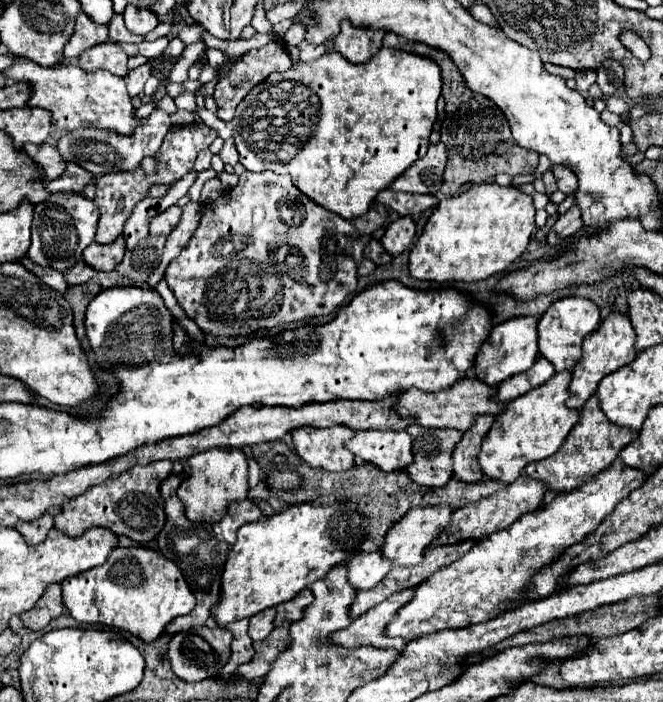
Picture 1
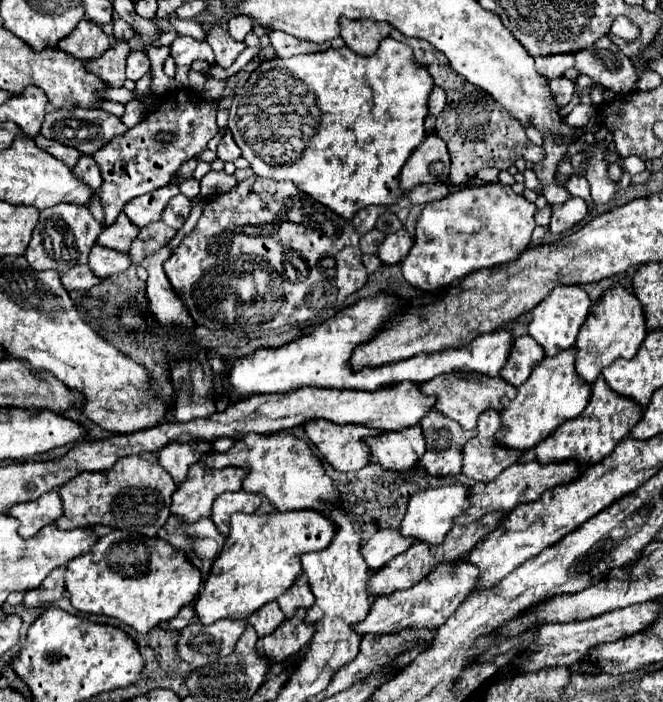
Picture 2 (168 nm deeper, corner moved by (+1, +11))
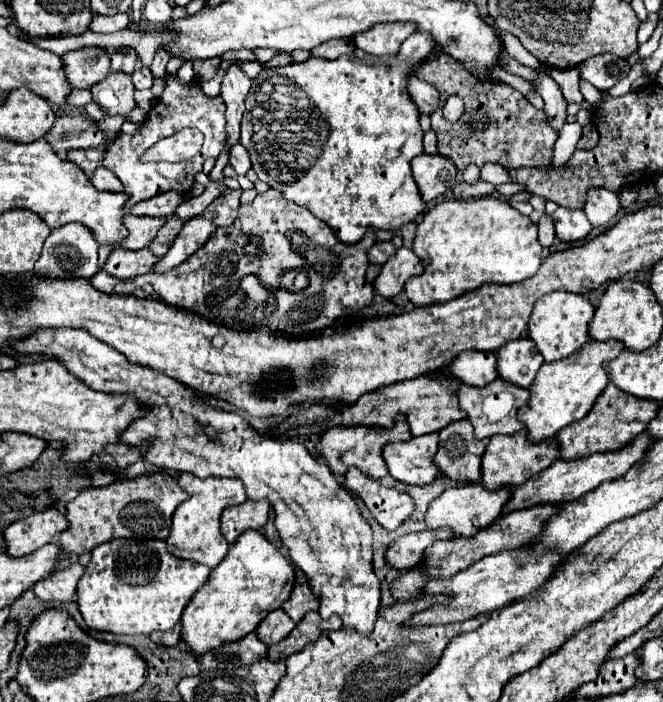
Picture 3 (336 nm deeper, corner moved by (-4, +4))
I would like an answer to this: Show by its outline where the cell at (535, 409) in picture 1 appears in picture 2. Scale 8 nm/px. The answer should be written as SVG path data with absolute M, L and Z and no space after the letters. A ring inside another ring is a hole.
M575 348L567 352L559 352L553 358L545 358L539 362L529 380L517 388L517 396L513 400L505 398L501 414L501 430L495 436L495 442L503 448L527 452L541 440L545 440L557 426L565 420L575 418L583 412L591 396L591 384L583 382L575 372Z

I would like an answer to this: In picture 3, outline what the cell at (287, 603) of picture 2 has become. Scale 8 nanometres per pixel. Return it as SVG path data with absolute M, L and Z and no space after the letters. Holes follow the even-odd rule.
M294 567L294 573L296 573L296 583L290 593L290 599L282 605L282 609L294 621L300 621L308 611L318 611L318 597L312 595L308 579L302 575L302 571L298 567Z

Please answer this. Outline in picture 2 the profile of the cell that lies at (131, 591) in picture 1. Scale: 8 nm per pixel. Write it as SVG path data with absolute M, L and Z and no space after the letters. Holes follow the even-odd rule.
M113 530L111 534L99 538L97 544L93 546L93 550L91 550L89 554L79 556L79 558L75 558L75 560L71 560L71 562L67 564L67 570L65 570L65 588L67 588L67 592L69 592L69 598L71 598L73 608L77 608L77 610L81 610L81 612L87 612L87 614L105 614L105 616L117 618L117 620L133 626L139 634L147 634L147 632L149 632L151 628L155 628L159 622L175 618L183 606L191 604L191 602L197 598L199 588L201 588L201 574L199 574L199 570L185 558L185 554L183 554L181 550L175 550L173 546L169 546L167 542L163 542L161 538L141 538L141 540L137 542L137 534L131 534L131 532L125 532L125 530Z

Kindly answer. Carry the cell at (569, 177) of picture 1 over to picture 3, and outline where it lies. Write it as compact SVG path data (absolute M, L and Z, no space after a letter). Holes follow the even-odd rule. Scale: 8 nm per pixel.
M590 189L588 199L584 205L584 213L592 227L606 225L616 213L620 211L620 201L618 195L606 189Z

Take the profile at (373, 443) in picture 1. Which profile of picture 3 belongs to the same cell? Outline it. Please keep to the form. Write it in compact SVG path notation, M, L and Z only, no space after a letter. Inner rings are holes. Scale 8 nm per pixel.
M428 433L402 443L388 443L384 447L384 461L396 481L406 485L428 485L442 475L432 461L436 451L438 433Z

